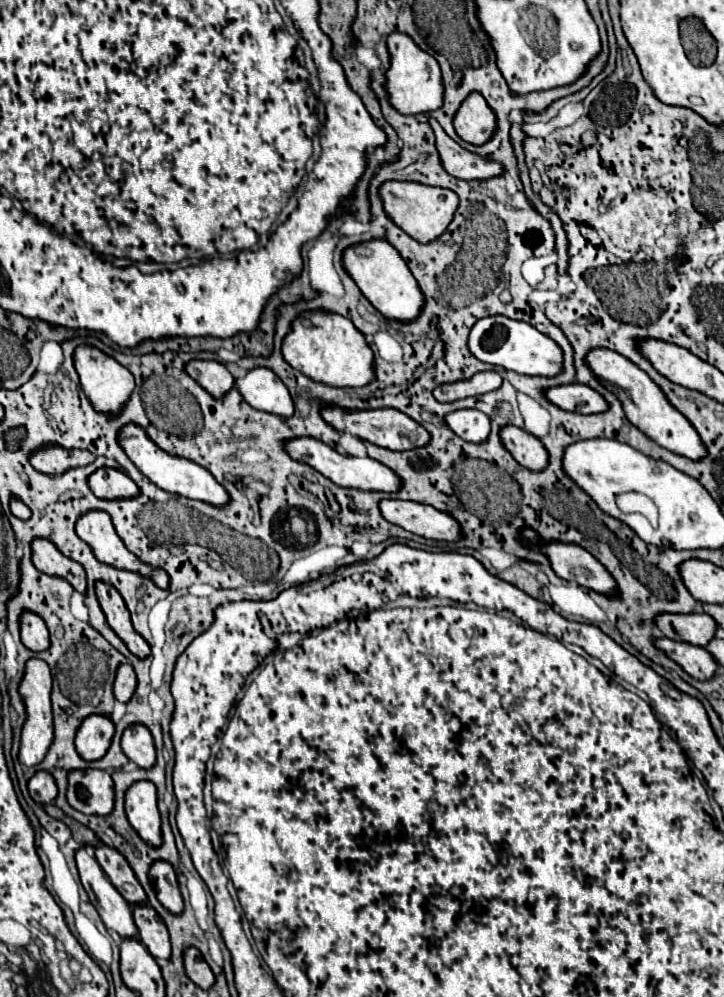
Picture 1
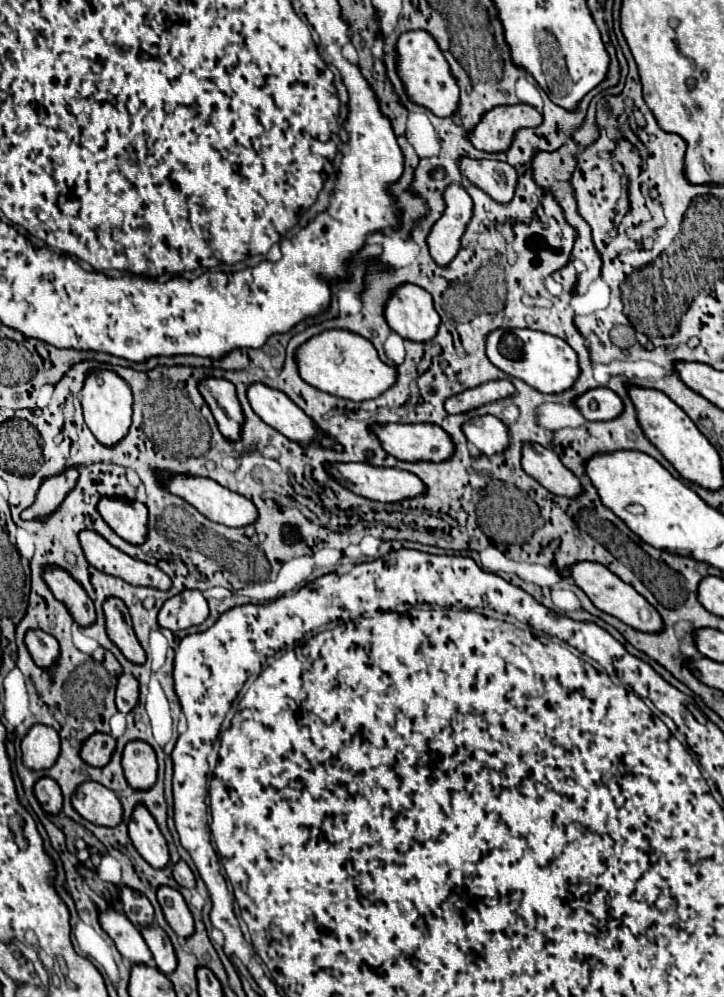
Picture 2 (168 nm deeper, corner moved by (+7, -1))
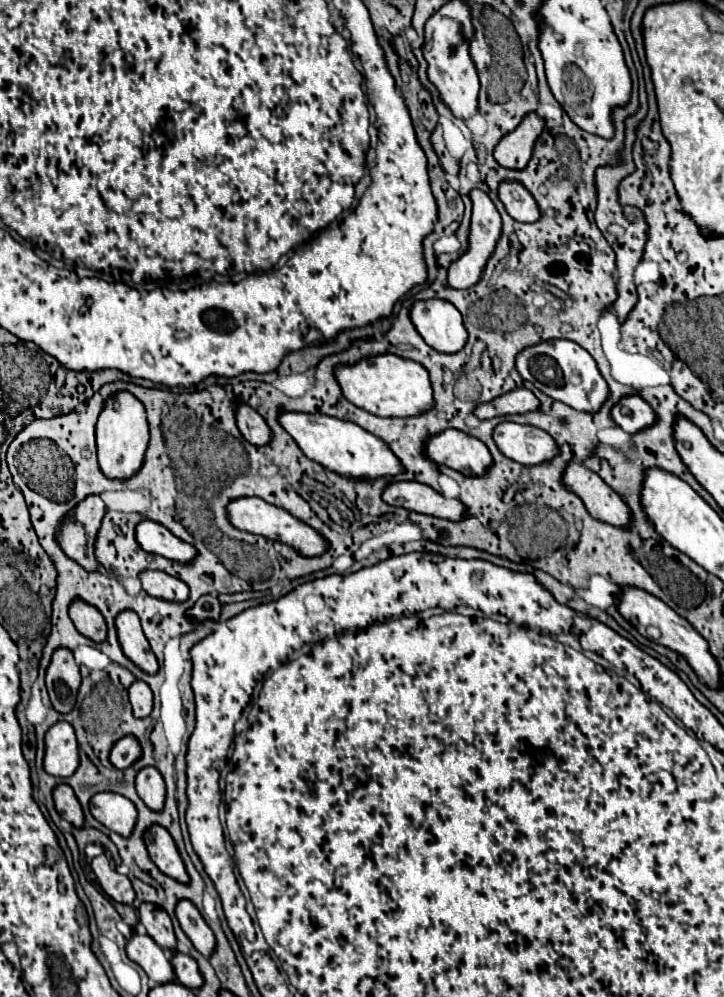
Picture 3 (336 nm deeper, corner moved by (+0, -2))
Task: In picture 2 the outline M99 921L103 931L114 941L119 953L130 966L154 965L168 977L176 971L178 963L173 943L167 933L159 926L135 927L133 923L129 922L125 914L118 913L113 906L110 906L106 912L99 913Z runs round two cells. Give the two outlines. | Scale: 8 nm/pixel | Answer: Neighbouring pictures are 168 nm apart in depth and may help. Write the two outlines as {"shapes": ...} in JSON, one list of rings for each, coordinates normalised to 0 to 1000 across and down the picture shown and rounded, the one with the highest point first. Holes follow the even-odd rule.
{"shapes":[[[[152,909],[146,915],[137,916],[137,924],[142,934],[157,944],[164,956],[180,969],[211,968],[211,958],[193,931],[178,925],[173,917],[163,916]]],[[[210,928],[207,930],[193,931],[195,937],[200,946],[209,953],[211,958],[211,968],[222,974],[222,976],[231,978],[240,976],[244,972],[244,958],[239,951],[239,946],[231,936],[220,929]]]]}

